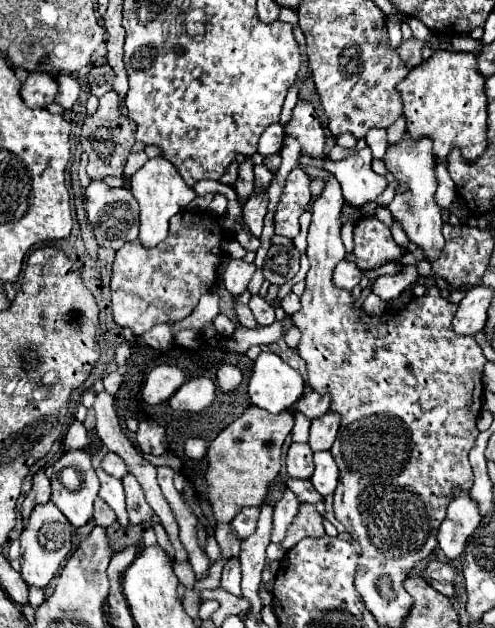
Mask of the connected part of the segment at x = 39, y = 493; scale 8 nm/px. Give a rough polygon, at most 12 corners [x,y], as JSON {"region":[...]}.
{"region":[[41,469],[21,503],[23,523],[37,505],[49,501],[51,485]]}

